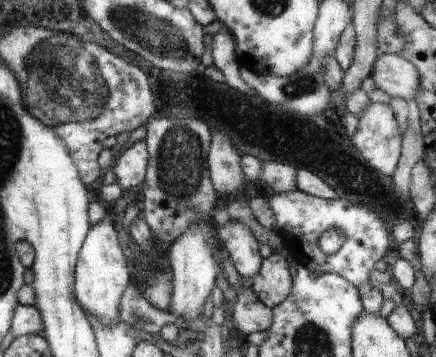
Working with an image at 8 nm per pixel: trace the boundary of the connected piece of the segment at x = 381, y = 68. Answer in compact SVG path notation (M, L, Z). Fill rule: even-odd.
M381 54L376 57L369 76L391 98L413 100L419 92L419 71L399 54Z

